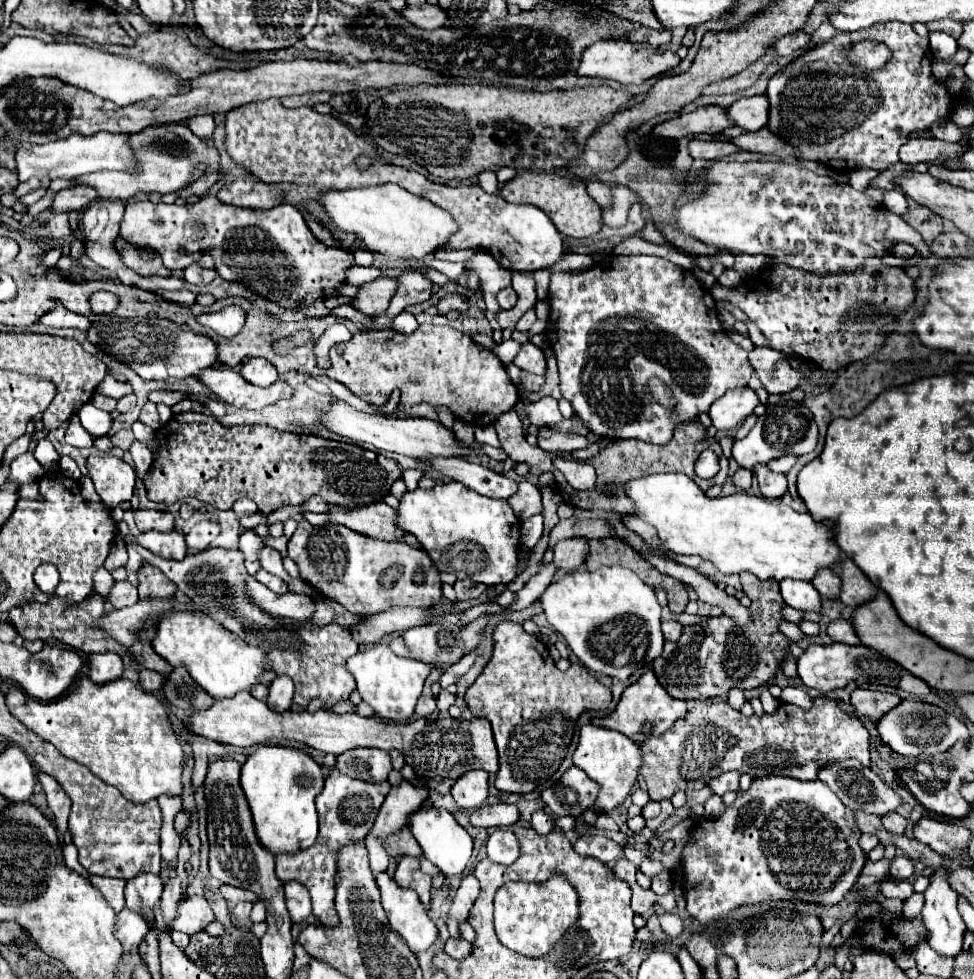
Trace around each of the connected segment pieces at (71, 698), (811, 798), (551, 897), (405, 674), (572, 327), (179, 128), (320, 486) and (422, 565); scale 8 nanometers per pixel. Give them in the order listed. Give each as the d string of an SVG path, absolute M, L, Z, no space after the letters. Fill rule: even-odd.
M84 677L78 687L66 697L44 703L36 701L30 695L24 695L18 687L12 687L6 695L6 705L10 713L24 723L30 731L40 735L44 741L52 743L62 755L86 765L96 777L104 783L114 785L120 793L132 803L146 803L150 799L158 799L162 795L180 797L182 795L182 767L184 753L172 731L170 717L160 703L160 699L152 693L142 691L140 685L134 685L128 679L116 679L106 685L92 685L88 677Z
M776 775L758 777L748 791L738 793L736 801L720 817L702 819L690 831L690 839L680 857L686 909L700 925L708 927L726 919L728 911L744 905L760 905L766 899L798 899L832 907L852 889L866 863L866 853L858 845L860 835L854 811L826 783Z
M552 875L544 883L506 883L494 895L494 927L500 943L524 957L546 955L554 943L576 925L580 901L576 889L562 875Z
M372 645L364 651L360 649L354 657L346 661L346 667L356 679L362 701L368 703L378 717L396 723L406 723L414 715L416 701L422 695L424 681L430 673L430 665L416 659L398 657L390 651L388 645Z
M630 255L630 257L604 257L604 261L596 261L588 271L584 273L554 273L550 277L550 291L548 291L548 303L550 303L550 317L548 317L548 341L554 349L554 355L558 359L558 371L560 371L560 391L562 395L572 403L574 413L582 419L582 423L598 437L614 437L614 439L640 439L646 443L668 443L672 439L672 431L676 425L680 423L690 423L696 421L700 413L708 413L710 405L722 397L728 389L736 389L736 387L748 387L748 381L752 377L754 367L748 361L748 353L738 347L724 331L722 323L718 321L718 311L714 305L712 295L696 281L696 277L688 271L684 271L682 267L666 261L666 259L658 259L658 257L648 257L648 255ZM650 377L658 377L662 383L668 385L668 389L672 391L676 403L672 407L664 407L658 405L652 399L648 381Z
M170 123L170 125L156 125L144 131L128 135L132 143L132 151L136 151L136 159L140 159L140 171L98 171L92 175L82 175L80 179L54 179L50 181L47 193L36 203L27 206L26 213L37 216L50 208L52 197L56 191L72 187L72 185L88 185L98 191L102 199L130 199L136 193L176 193L192 183L194 171L204 165L204 177L222 171L220 153L210 139L196 137L186 125Z
M196 411L174 415L164 427L156 431L156 443L158 453L154 455L150 473L144 477L144 485L152 501L166 505L194 497L216 509L230 509L234 501L248 497L256 501L260 513L272 513L284 505L300 505L312 495L320 495L328 505L356 509L382 501L382 497L388 495L392 483L400 477L398 463L394 459L386 459L354 443L338 443L314 435L282 433L264 425L224 427L212 415Z
M302 519L288 541L288 557L294 559L306 583L360 617L396 605L434 607L442 599L442 581L426 551L406 543L372 539L344 525L314 527Z

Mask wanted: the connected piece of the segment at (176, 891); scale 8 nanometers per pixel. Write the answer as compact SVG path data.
M170 875L170 879L166 881L164 893L162 893L162 917L166 921L166 925L170 925L172 919L176 919L176 911L178 905L182 901L182 887L180 887L180 879L176 875Z

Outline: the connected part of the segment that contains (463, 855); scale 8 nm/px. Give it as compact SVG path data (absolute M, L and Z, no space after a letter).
M420 809L410 817L410 829L420 843L424 857L432 861L446 877L462 877L472 855L472 837L464 827L458 825L452 813L446 809Z

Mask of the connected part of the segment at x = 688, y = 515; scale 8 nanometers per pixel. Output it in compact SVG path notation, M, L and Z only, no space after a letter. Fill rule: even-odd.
M666 473L666 475L648 475L648 477L642 477L642 479L634 479L634 481L628 481L628 483L624 483L624 491L626 491L626 495L630 497L630 501L634 503L634 511L630 513L630 515L634 515L634 517L638 517L638 519L642 519L642 521L646 521L646 523L650 523L658 533L658 541L668 549L668 551L672 551L672 553L678 553L678 555L698 555L698 557L702 557L702 559L708 559L708 561L712 561L714 565L716 565L716 569L718 571L722 571L722 573L742 573L742 571L750 571L750 573L754 573L756 577L760 577L760 579L776 579L776 581L782 581L782 579L786 579L786 577L790 577L790 579L802 579L802 581L812 581L812 577L816 575L816 571L820 569L820 567L832 567L834 565L834 561L838 563L840 561L840 549L836 547L836 543L832 541L832 537L830 537L830 525L832 523L816 523L814 519L812 519L812 515L810 513L796 513L792 507L788 507L788 505L784 505L784 503L772 503L772 501L766 501L766 499L762 499L762 497L754 497L754 495L748 495L748 493L744 493L744 491L738 491L738 493L734 493L734 495L726 495L726 497L708 497L692 479L688 479L686 475L680 475L680 473Z

